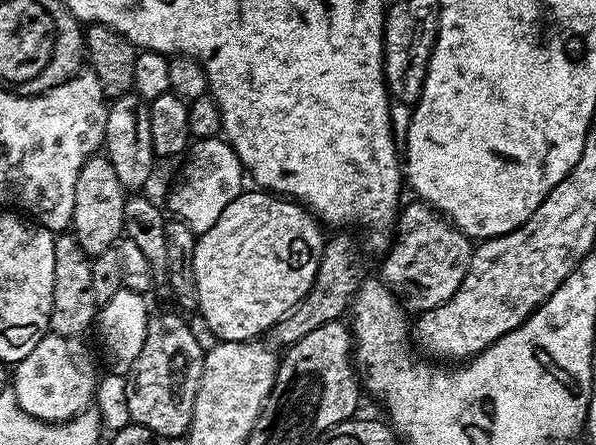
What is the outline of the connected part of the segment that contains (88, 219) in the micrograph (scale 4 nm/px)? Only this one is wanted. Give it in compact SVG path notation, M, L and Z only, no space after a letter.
M97 154L88 159L78 178L71 231L89 257L95 258L121 239L125 199L126 190L122 182L118 182L118 174L114 174L114 166L107 155Z

